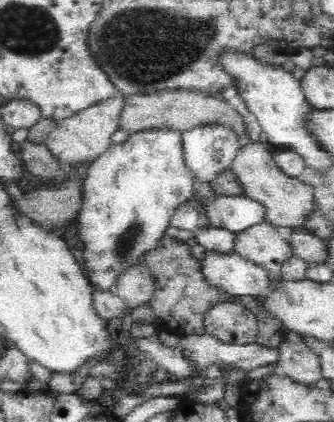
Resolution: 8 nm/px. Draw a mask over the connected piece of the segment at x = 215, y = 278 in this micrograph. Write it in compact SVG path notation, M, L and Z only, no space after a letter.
M206 251L201 267L212 286L234 296L262 298L274 282L265 268L236 252L218 254Z

